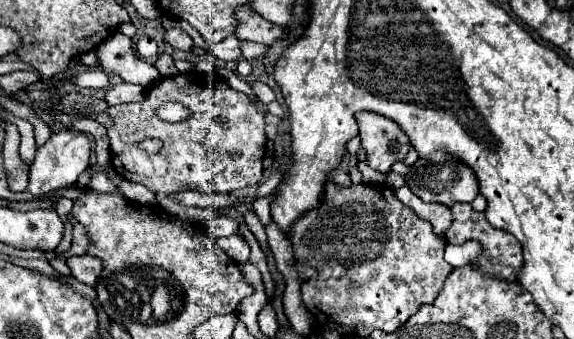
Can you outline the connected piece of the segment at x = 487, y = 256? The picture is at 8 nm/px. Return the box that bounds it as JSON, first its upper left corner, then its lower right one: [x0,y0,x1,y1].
[446,204,524,282]

